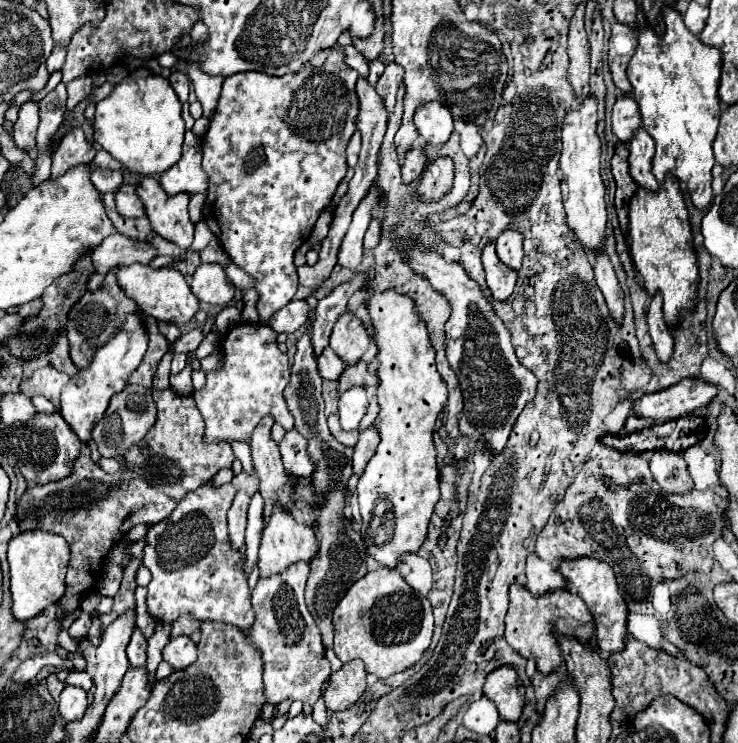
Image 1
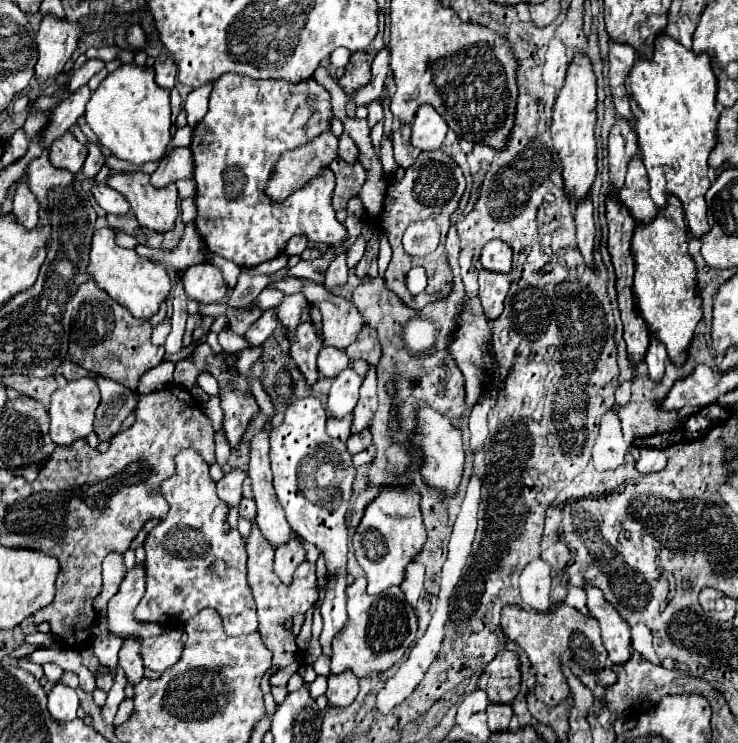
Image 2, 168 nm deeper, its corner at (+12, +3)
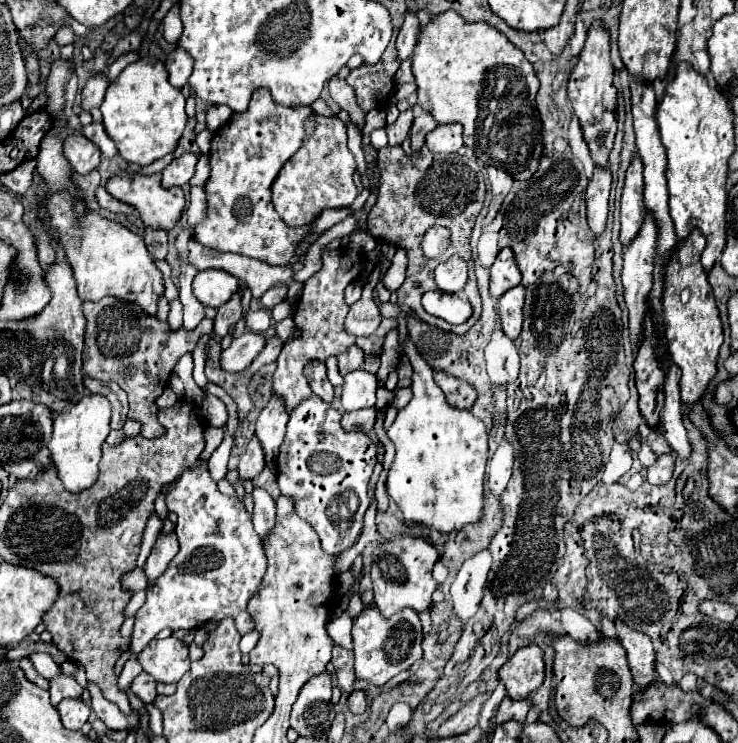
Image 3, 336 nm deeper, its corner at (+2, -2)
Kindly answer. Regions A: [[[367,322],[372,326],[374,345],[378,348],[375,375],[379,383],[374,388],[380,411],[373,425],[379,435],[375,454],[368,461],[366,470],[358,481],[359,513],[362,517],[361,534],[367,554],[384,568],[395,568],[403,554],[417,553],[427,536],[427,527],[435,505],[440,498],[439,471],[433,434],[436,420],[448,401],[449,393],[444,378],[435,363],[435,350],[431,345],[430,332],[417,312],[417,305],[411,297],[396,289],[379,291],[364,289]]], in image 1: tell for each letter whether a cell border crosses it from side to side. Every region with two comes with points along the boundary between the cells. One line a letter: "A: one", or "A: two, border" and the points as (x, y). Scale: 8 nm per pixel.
A: one

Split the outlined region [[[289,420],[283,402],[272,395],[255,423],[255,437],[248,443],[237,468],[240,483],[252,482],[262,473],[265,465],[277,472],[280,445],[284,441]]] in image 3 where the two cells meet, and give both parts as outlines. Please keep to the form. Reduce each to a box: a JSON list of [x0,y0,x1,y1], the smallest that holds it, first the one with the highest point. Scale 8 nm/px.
[[255,395,289,472],[237,436,265,486]]

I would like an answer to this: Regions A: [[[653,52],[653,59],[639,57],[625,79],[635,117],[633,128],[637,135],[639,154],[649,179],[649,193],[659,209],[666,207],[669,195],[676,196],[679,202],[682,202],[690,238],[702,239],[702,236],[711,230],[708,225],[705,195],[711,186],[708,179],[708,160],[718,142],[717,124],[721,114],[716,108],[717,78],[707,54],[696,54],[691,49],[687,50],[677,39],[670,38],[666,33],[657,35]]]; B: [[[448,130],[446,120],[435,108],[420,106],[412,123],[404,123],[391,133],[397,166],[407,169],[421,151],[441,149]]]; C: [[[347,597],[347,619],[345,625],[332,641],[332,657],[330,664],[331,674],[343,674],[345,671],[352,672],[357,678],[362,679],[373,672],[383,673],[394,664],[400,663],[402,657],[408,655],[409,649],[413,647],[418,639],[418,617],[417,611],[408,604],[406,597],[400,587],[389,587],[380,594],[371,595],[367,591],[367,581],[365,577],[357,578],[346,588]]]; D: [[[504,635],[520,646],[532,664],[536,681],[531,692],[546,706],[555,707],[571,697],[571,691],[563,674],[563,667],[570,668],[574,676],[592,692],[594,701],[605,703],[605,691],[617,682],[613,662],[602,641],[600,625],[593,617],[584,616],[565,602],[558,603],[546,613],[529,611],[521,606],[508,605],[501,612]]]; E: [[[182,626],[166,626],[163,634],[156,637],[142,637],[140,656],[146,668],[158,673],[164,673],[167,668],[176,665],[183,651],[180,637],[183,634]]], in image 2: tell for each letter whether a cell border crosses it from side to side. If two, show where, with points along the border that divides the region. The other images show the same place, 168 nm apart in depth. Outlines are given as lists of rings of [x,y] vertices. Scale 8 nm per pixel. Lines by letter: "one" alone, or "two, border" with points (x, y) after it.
A: one
B: two, border (411, 123), (410, 142), (420, 151)
C: one
D: one
E: one

